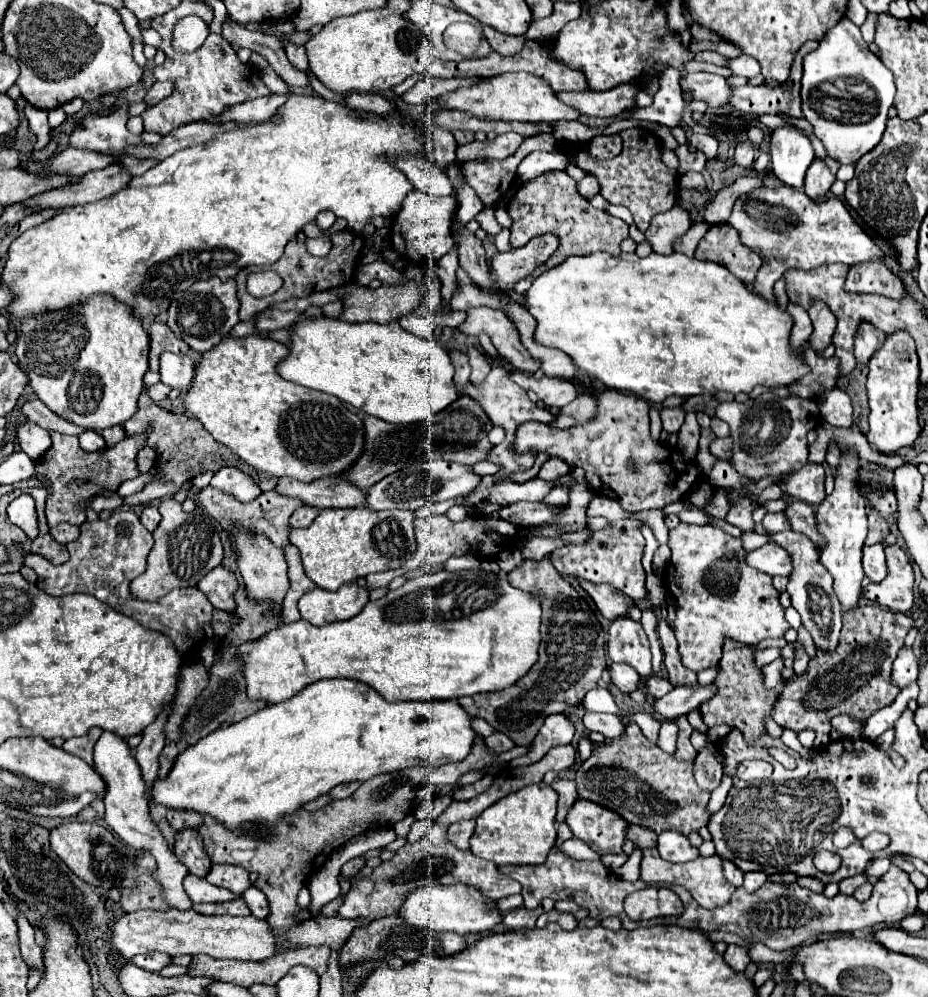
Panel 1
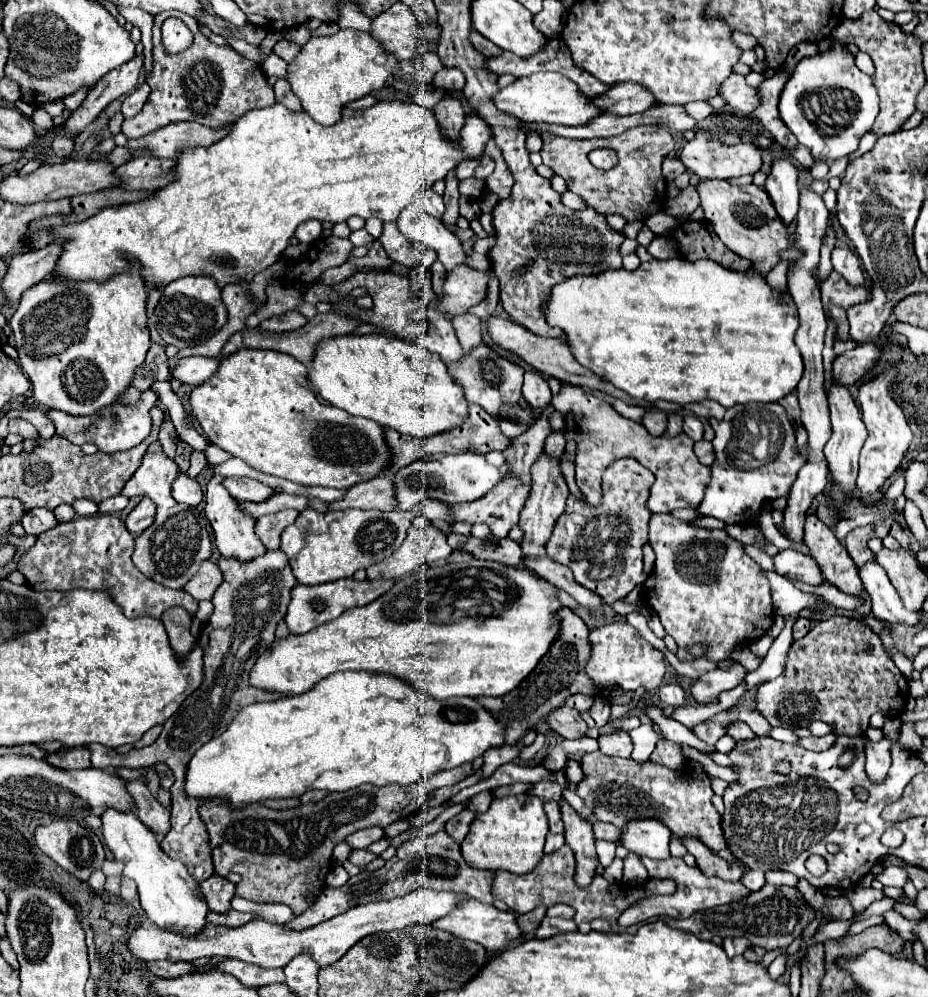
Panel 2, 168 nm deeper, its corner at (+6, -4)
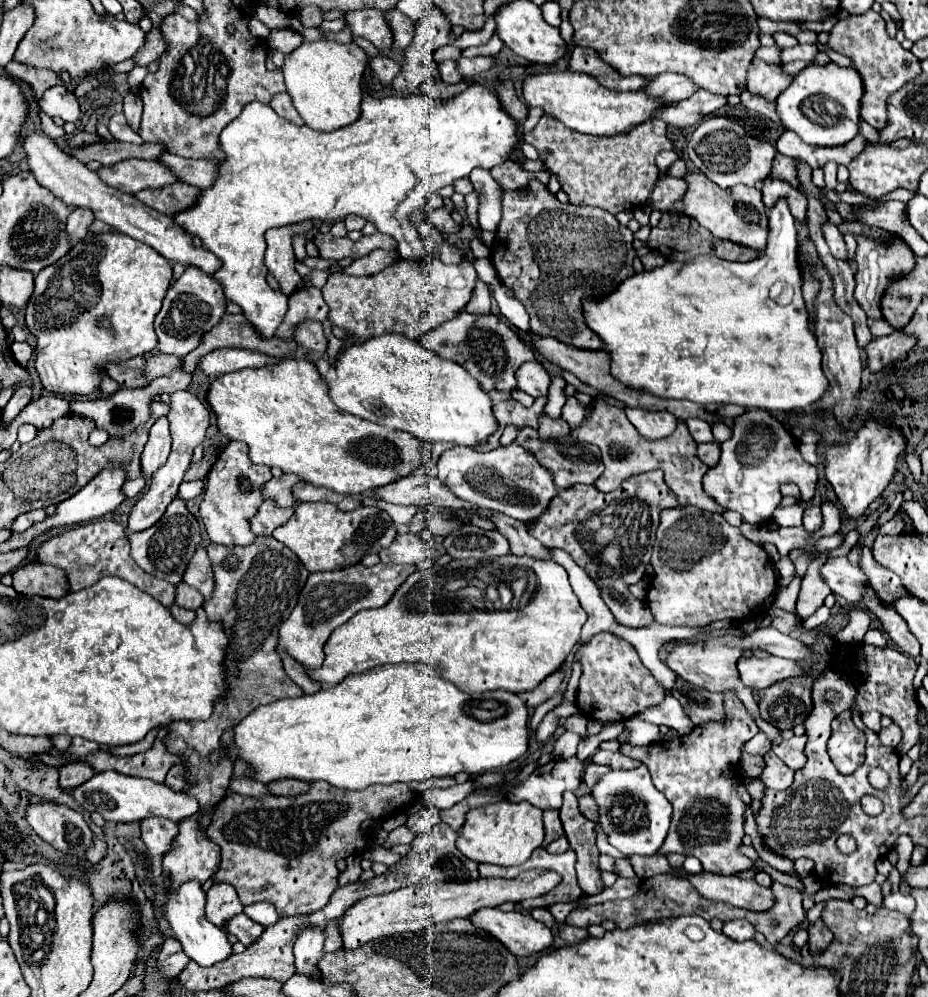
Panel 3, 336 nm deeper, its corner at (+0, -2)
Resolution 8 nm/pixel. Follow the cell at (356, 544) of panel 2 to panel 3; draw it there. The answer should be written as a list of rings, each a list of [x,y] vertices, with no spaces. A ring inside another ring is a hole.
[[[306,502],[298,504],[288,524],[278,526],[272,536],[286,544],[302,560],[308,572],[324,572],[348,568],[358,564],[364,554],[386,548],[396,538],[396,530],[392,518],[376,506],[342,512],[330,502]]]

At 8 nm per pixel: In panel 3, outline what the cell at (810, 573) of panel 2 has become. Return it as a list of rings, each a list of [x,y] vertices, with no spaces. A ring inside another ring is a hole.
[[[830,558],[822,566],[822,576],[830,590],[850,604],[860,602],[864,588],[868,586],[862,568],[858,564],[852,564],[848,558]]]

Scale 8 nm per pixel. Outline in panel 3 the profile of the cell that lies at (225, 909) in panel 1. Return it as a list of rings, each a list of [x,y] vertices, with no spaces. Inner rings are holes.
[[[238,914],[226,924],[226,932],[234,934],[246,948],[258,940],[258,936],[264,932],[264,926],[250,920],[246,914]]]

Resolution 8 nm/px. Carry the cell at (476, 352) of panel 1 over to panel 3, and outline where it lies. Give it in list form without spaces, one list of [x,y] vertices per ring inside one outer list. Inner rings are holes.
[[[476,280],[472,298],[466,304],[466,312],[470,312],[470,314],[490,314],[490,290],[488,290],[488,284],[484,284],[482,280]]]

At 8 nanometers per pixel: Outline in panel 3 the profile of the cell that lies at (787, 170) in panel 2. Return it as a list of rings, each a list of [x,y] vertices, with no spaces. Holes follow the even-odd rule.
[[[780,200],[770,212],[768,212],[768,220],[770,220],[770,236],[768,236],[768,244],[766,250],[752,262],[728,262],[722,260],[718,256],[698,256],[690,262],[666,262],[662,268],[656,268],[652,272],[642,272],[642,274],[634,274],[632,278],[628,278],[626,282],[622,282],[610,296],[606,296],[600,302],[590,302],[584,300],[584,316],[586,316],[586,324],[588,328],[592,328],[594,332],[598,332],[598,336],[602,338],[606,350],[612,354],[612,374],[616,380],[624,382],[630,388],[638,388],[644,390],[648,394],[660,396],[660,398],[676,398],[676,400],[690,400],[696,404],[740,404],[746,408],[762,408],[768,412],[794,412],[794,410],[804,410],[810,404],[818,402],[824,392],[828,390],[828,380],[822,372],[822,352],[816,344],[816,336],[810,330],[810,316],[802,298],[802,278],[800,278],[800,268],[798,268],[798,254],[796,254],[796,224],[792,214],[788,212],[786,200]],[[776,284],[788,284],[792,288],[792,302],[782,306],[778,302],[774,302],[770,298],[770,288]]]

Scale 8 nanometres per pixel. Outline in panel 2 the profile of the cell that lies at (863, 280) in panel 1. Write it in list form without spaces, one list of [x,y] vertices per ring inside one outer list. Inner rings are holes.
[[[836,246],[832,250],[832,266],[850,286],[866,286],[866,274],[860,266],[858,256],[850,248]]]

